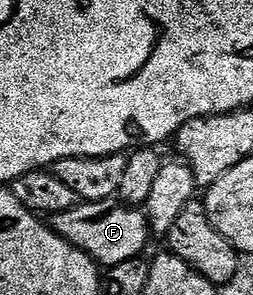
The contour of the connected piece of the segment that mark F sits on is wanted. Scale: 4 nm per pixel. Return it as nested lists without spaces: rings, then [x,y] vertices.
[[[116,198],[86,200],[75,204],[70,210],[62,210],[62,214],[54,214],[50,223],[59,236],[82,250],[104,270],[135,256],[143,257],[144,247],[150,241],[147,215],[139,207],[129,206]]]

